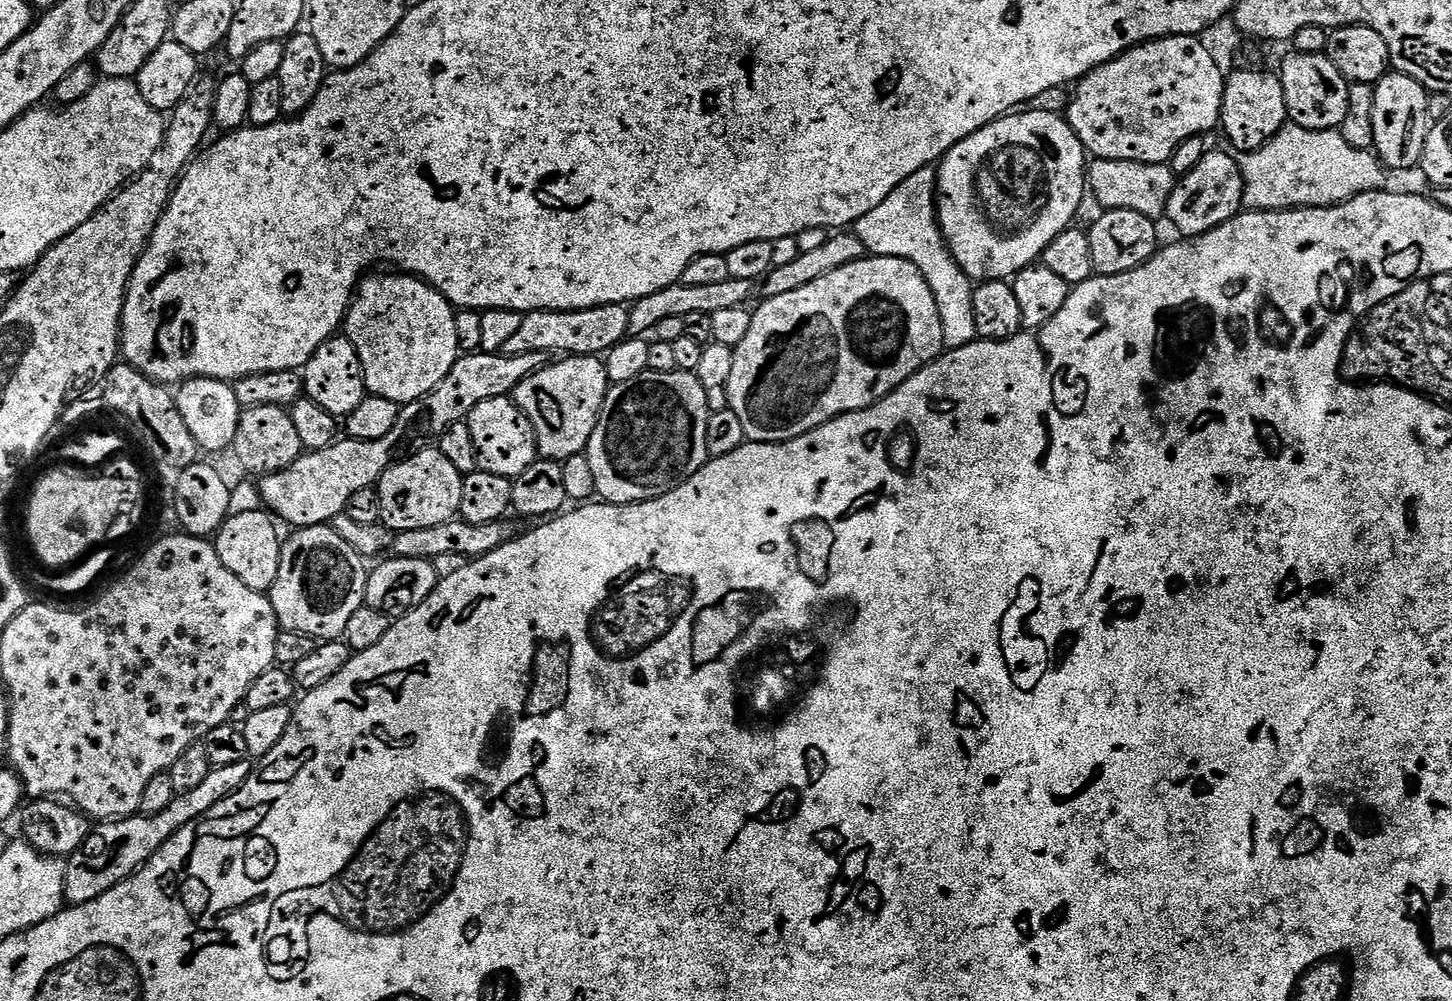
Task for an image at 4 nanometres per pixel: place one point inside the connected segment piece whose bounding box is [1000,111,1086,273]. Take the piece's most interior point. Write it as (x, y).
(1062, 157)

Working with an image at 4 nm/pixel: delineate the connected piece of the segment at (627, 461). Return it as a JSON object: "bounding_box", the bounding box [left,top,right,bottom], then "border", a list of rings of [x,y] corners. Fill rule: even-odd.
{"bounding_box":[586,370,710,504],"border":[[[649,370],[637,380],[612,384],[600,421],[586,449],[590,470],[594,474],[596,496],[609,504],[640,504],[644,500],[665,496],[686,483],[710,459],[706,446],[709,415],[706,390],[702,390],[702,382],[694,372]]]}

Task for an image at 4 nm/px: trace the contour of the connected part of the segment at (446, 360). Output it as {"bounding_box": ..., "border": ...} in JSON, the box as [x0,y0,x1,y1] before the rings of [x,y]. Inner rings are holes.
{"bounding_box":[346,275,462,406],"border":[[[415,275],[371,276],[358,285],[346,317],[346,335],[358,350],[365,389],[401,406],[413,404],[433,392],[462,355],[457,313],[438,289]]]}

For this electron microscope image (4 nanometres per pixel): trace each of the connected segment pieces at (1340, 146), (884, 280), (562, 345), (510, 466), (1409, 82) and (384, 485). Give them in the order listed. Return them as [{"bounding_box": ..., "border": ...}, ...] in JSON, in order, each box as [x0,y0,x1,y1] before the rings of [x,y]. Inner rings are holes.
[{"bounding_box":[1238,122,1385,212],"border":[[[1291,122],[1285,124],[1283,130],[1270,142],[1252,152],[1243,153],[1238,163],[1244,183],[1244,208],[1258,212],[1284,212],[1288,208],[1328,208],[1332,204],[1344,204],[1363,192],[1375,192],[1385,187],[1385,169],[1369,149],[1355,148],[1346,142],[1339,131],[1315,132]]]},{"bounding_box":[728,255,945,444],"border":[[[867,255],[863,260],[842,266],[838,270],[828,272],[822,278],[818,278],[809,284],[795,286],[789,292],[780,292],[772,296],[760,309],[752,312],[750,334],[742,338],[742,342],[736,345],[734,351],[734,370],[730,374],[728,383],[728,407],[738,418],[742,418],[745,437],[754,444],[784,444],[787,440],[793,440],[799,436],[805,436],[807,432],[813,432],[818,426],[844,416],[847,412],[857,412],[885,400],[887,396],[898,386],[906,383],[914,373],[931,364],[945,351],[944,327],[938,310],[936,296],[928,285],[928,279],[908,260],[894,258],[893,256]]]},{"bounding_box":[518,304,632,356],"border":[[[600,304],[597,308],[587,308],[577,312],[530,312],[522,322],[522,330],[518,337],[519,347],[525,352],[560,352],[556,354],[571,354],[573,356],[600,356],[607,354],[614,346],[623,344],[629,339],[632,328],[632,316],[623,304]]]},{"bounding_box":[466,396,538,478],"border":[[[508,396],[486,398],[486,402],[478,402],[474,406],[466,419],[470,434],[474,434],[474,450],[479,471],[515,478],[538,459],[536,431],[522,409],[516,405],[515,399]]]},{"bounding_box":[1372,71,1430,169],"border":[[[1389,71],[1388,75],[1375,84],[1372,99],[1374,152],[1389,169],[1390,167],[1415,169],[1419,165],[1430,127],[1428,99],[1430,99],[1428,89],[1405,72]]]},{"bounding_box":[380,446,464,533],"border":[[[424,446],[421,452],[413,454],[409,460],[397,459],[380,475],[380,519],[383,527],[392,528],[393,533],[406,530],[426,530],[426,526],[438,526],[447,520],[457,519],[464,476],[442,454],[439,447]]]}]

